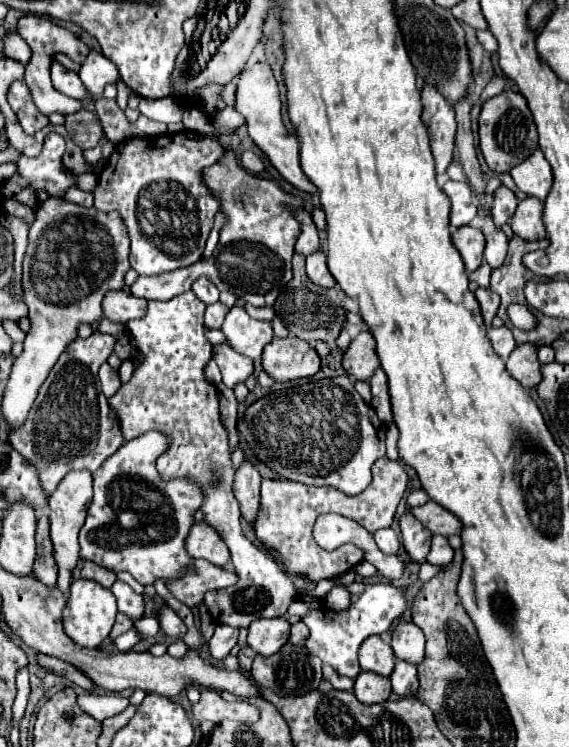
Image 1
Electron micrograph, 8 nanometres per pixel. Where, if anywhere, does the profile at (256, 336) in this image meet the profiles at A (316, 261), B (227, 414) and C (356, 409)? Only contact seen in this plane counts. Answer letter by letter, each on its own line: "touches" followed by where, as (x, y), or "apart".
A: apart
B: apart
C: apart

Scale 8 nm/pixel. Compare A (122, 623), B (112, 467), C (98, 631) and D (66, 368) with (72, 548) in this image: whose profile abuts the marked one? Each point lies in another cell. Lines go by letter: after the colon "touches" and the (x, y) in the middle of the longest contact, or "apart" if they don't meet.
A: apart
B: touches (85, 516)
C: touches (69, 587)
D: touches (68, 474)

